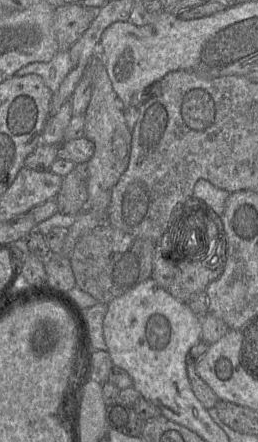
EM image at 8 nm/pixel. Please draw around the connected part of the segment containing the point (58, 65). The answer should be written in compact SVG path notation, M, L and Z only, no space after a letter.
M60 50L50 61L29 63L20 68L16 75L39 75L54 94L71 68L72 62L68 50Z

